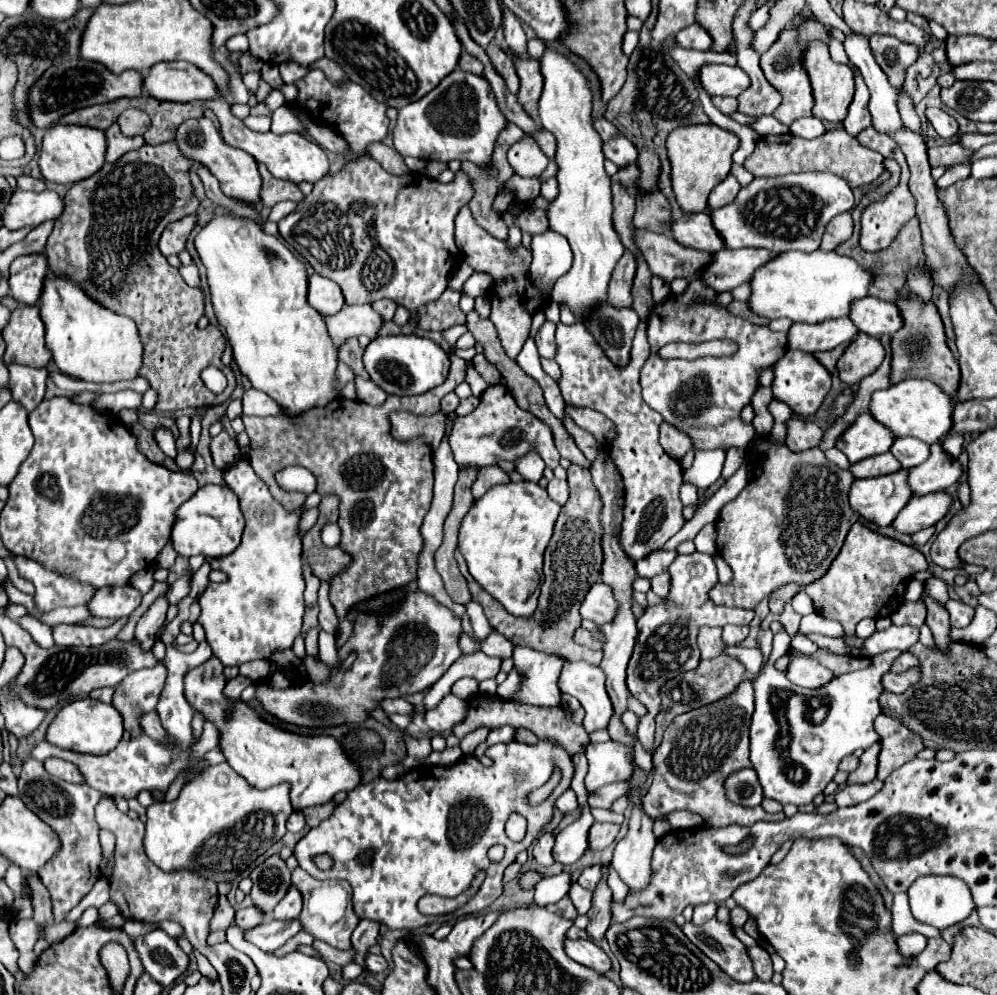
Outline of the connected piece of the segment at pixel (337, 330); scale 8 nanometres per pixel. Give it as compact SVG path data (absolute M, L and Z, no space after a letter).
M344 305L336 315L326 317L326 325L334 343L342 343L348 337L360 335L376 339L384 319L380 319L380 313L376 313L370 305Z

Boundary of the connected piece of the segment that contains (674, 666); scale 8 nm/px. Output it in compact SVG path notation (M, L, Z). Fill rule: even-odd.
M706 553L678 555L674 563L668 567L668 573L670 573L668 595L658 605L648 607L644 615L638 619L638 641L634 645L634 659L630 659L628 679L626 679L630 695L638 697L638 701L648 707L648 715L640 719L636 735L642 747L650 755L654 753L654 717L660 709L658 691L668 679L684 671L696 669L696 665L700 663L700 651L696 645L700 627L724 627L728 623L750 625L750 621L754 619L752 609L718 607L712 603L708 593L718 583L718 573L716 573L714 559L710 555ZM638 687L642 691L638 691Z

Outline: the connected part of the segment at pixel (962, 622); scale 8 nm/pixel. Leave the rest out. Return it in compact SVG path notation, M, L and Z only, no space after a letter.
M948 599L946 609L950 613L950 625L952 627L968 627L970 621L974 619L974 613L976 613L974 607L970 607L962 601L956 601L956 599Z

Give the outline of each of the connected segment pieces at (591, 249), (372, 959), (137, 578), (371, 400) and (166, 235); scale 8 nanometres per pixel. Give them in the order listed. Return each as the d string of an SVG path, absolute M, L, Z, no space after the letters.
M548 47L540 57L540 73L544 77L544 91L540 97L538 117L540 123L554 133L558 141L558 185L560 195L550 203L548 219L550 229L564 235L574 253L572 269L556 281L552 289L552 301L566 305L580 323L588 321L588 315L608 301L608 285L618 259L624 255L612 227L612 193L610 179L604 171L602 139L592 129L592 89L588 77L560 51Z
M368 953L368 957L366 957L366 967L368 967L370 973L382 973L382 971L386 971L388 963L386 963L386 959L384 959L382 955L372 955L372 953Z
M148 567L148 569L142 569L140 573L136 573L132 579L130 579L130 585L136 587L138 591L142 593L148 593L154 585L154 579L152 579L152 573L154 573L154 567Z
M356 377L356 391L358 391L360 401L374 405L374 407L380 407L388 397L388 393L384 393L384 389L380 389L370 379L362 379L362 377Z
M188 215L180 221L170 223L168 229L162 233L160 243L158 243L162 255L170 257L170 255L178 255L178 253L186 251L186 239L192 233L192 229L196 227L196 223L198 223L196 215Z

